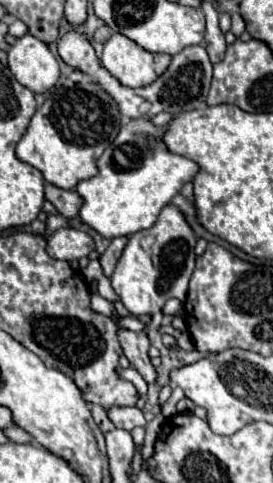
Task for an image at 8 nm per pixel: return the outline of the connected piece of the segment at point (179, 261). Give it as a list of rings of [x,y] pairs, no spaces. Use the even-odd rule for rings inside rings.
[[[173,204],[161,210],[159,220],[149,230],[141,230],[129,236],[129,244],[125,246],[117,262],[111,282],[119,300],[133,316],[143,316],[143,314],[153,316],[163,308],[163,304],[169,298],[177,298],[185,302],[189,276],[193,274],[195,268],[195,240],[197,240],[195,232],[187,224],[183,212]],[[149,234],[155,236],[155,244],[149,250],[143,250],[139,242],[143,236]]]

